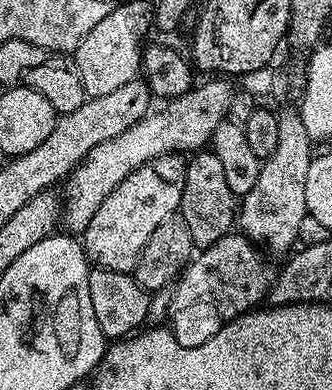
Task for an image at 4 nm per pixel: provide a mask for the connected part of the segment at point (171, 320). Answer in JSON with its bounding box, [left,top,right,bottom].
[167,233,275,345]

